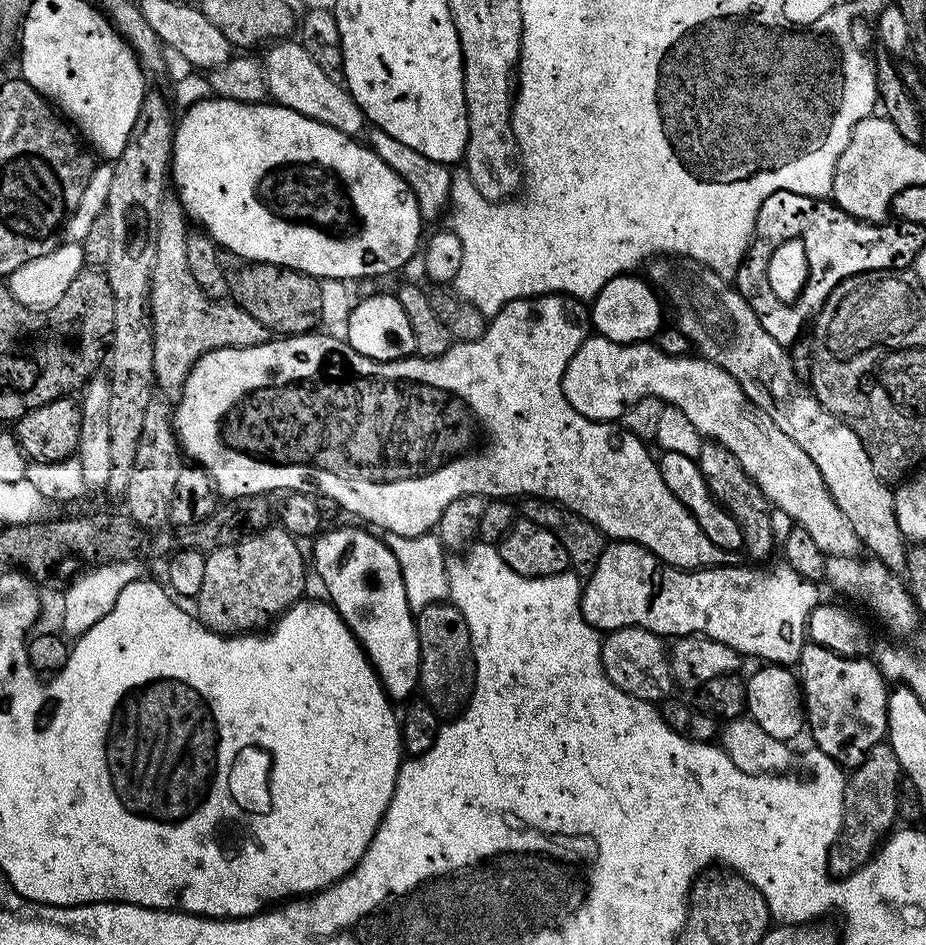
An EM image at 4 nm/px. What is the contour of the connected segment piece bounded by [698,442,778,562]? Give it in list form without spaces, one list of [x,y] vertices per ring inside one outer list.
[[[704,442],[701,446],[698,463],[702,470],[702,478],[708,487],[709,497],[713,501],[717,500],[732,515],[733,522],[740,527],[744,548],[748,551],[749,558],[752,559],[749,561],[767,561],[764,559],[771,554],[772,547],[775,544],[777,547],[778,532],[776,536],[775,530],[772,529],[774,509],[754,482],[754,478],[750,478],[750,474],[746,474],[746,470],[742,470],[738,458],[734,458],[734,454],[730,454],[730,450],[726,450],[726,446],[721,444]]]

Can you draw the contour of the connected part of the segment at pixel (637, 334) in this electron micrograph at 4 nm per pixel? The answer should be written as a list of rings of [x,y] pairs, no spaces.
[[[636,274],[615,276],[592,297],[590,324],[595,335],[605,336],[610,342],[619,344],[648,342],[659,336],[665,327],[663,307],[665,308],[665,305],[662,303],[661,293],[647,279],[639,280]]]

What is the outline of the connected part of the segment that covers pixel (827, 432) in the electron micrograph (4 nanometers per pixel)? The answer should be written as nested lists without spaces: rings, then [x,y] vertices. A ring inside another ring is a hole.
[[[656,258],[647,265],[647,279],[662,293],[663,299],[676,311],[675,327],[683,334],[687,343],[695,349],[703,359],[711,364],[722,366],[735,378],[742,386],[742,390],[748,396],[754,406],[758,406],[782,430],[782,434],[790,434],[792,441],[806,454],[810,454],[812,461],[818,466],[822,474],[824,484],[828,487],[828,493],[832,500],[842,510],[846,522],[854,530],[854,534],[860,539],[861,545],[865,549],[869,548],[871,555],[875,559],[884,563],[890,571],[897,574],[904,571],[904,554],[906,551],[906,541],[902,530],[898,526],[898,518],[894,510],[894,492],[885,481],[880,479],[880,475],[874,470],[870,454],[862,446],[858,434],[850,430],[836,416],[831,416],[823,406],[816,401],[815,396],[807,387],[800,385],[800,380],[796,377],[796,372],[792,369],[792,364],[788,361],[786,348],[774,340],[762,328],[762,322],[754,310],[742,298],[742,294],[730,286],[729,281],[723,276],[714,274],[705,264],[700,264],[696,260],[687,258]]]

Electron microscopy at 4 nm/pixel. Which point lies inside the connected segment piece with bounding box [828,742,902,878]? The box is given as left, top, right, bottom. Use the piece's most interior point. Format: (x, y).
(870, 790)

